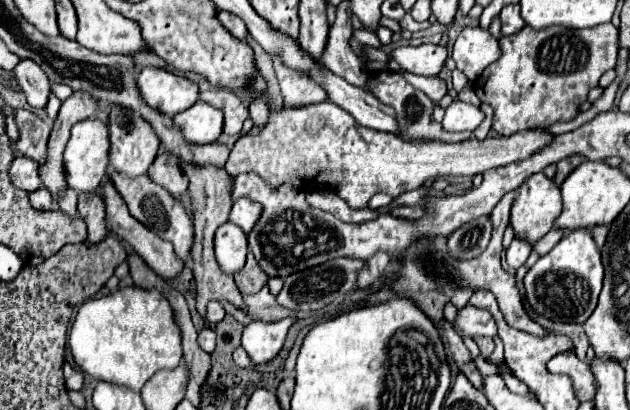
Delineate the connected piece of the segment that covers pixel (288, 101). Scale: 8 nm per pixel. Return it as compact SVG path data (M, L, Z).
M272 56L274 72L278 76L282 94L284 94L284 106L286 108L298 108L306 104L317 104L328 98L326 91L320 88L312 78L304 76L304 72L296 72L288 68L280 58Z

